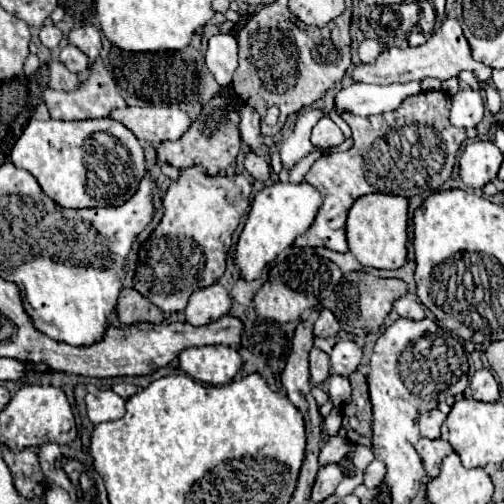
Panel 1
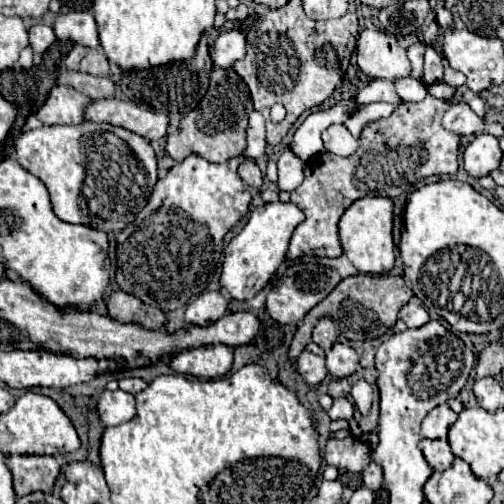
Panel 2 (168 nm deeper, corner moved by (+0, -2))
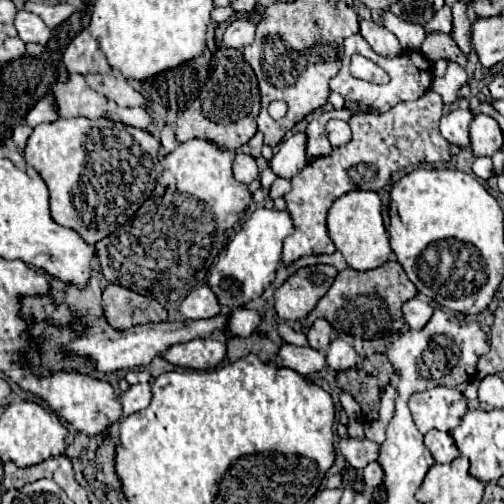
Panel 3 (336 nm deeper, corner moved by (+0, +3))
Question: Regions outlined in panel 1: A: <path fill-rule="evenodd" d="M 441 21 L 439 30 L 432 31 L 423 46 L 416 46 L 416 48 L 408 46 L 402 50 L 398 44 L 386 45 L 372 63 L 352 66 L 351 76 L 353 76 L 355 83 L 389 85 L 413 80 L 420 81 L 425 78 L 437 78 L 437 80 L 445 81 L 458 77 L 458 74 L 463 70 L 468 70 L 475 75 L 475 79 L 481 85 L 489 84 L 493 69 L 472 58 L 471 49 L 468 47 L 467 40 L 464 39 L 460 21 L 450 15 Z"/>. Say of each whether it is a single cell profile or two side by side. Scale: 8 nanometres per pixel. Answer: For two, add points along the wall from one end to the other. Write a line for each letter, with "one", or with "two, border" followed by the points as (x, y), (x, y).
A: one

